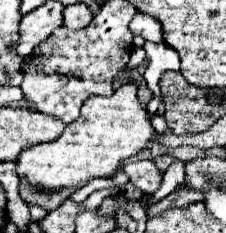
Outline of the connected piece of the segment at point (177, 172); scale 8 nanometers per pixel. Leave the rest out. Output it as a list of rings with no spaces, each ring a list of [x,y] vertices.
[[[175,160],[169,168],[167,168],[167,172],[165,172],[165,178],[163,178],[163,184],[161,184],[161,188],[155,192],[155,194],[151,194],[151,204],[155,204],[155,202],[159,202],[161,198],[165,198],[165,196],[169,196],[179,184],[183,184],[183,176],[185,176],[185,162],[183,160]]]

